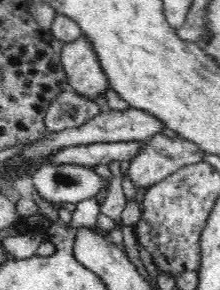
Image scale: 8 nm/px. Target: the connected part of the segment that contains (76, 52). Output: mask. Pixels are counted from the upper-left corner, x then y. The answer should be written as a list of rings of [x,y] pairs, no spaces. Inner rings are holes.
[[[83,38],[65,43],[61,52],[61,64],[69,85],[79,95],[90,99],[105,93],[109,88],[109,81],[92,52],[89,43]]]

